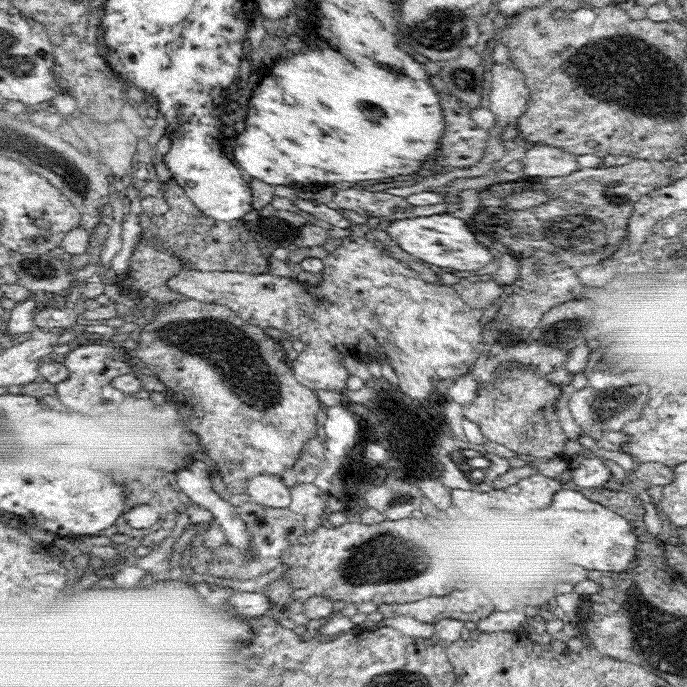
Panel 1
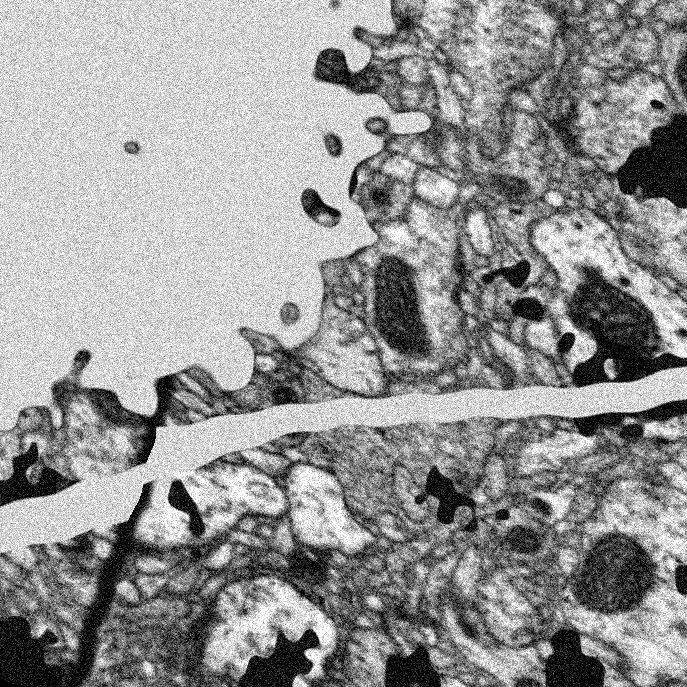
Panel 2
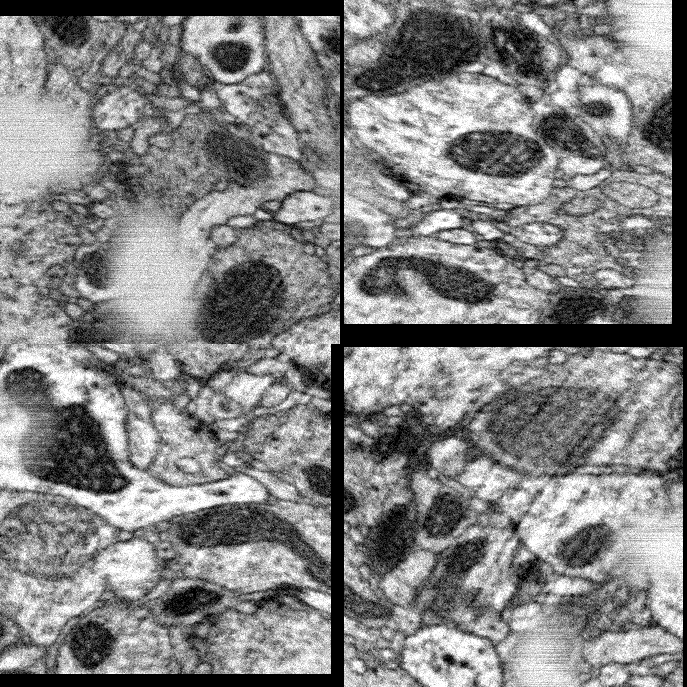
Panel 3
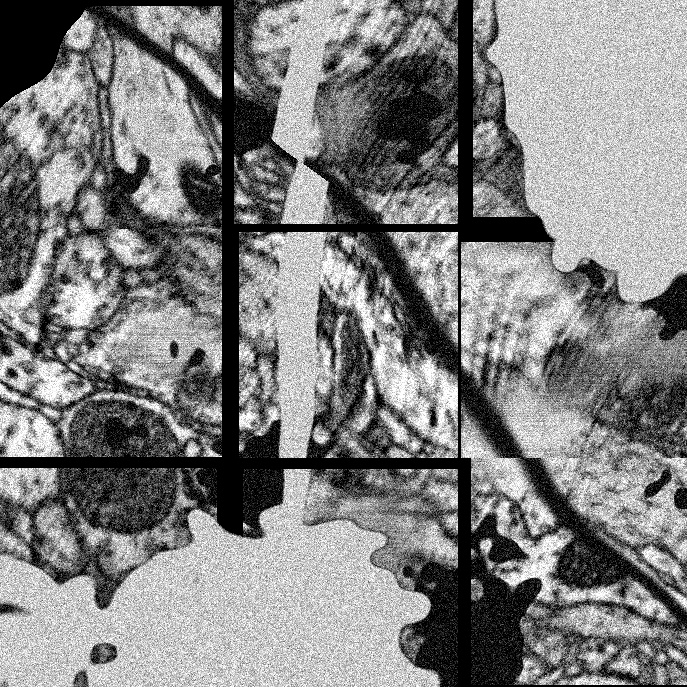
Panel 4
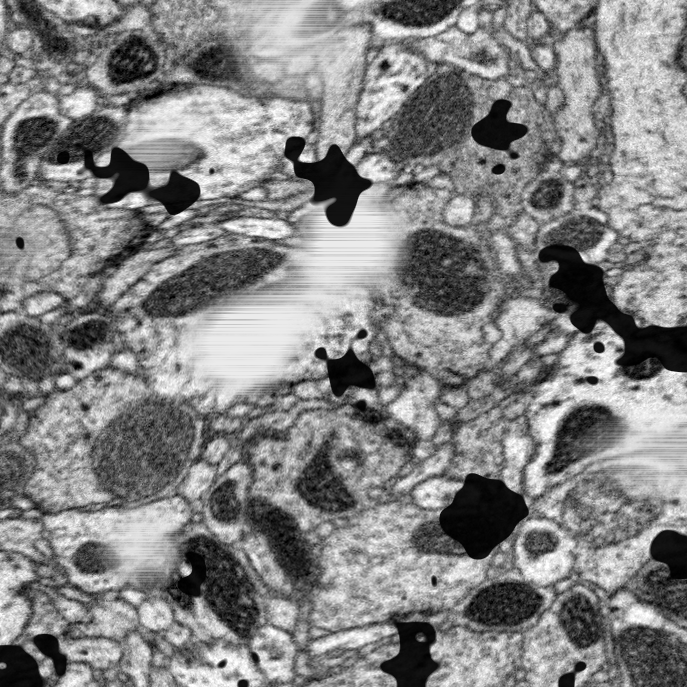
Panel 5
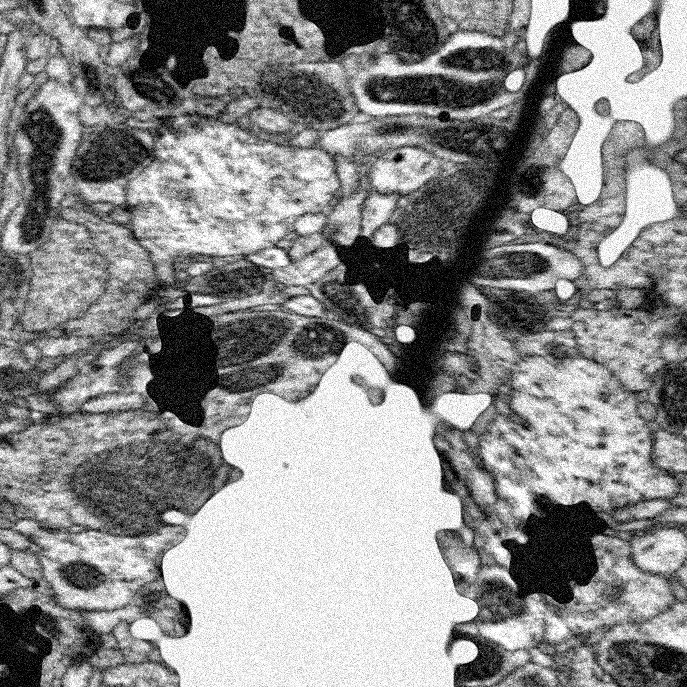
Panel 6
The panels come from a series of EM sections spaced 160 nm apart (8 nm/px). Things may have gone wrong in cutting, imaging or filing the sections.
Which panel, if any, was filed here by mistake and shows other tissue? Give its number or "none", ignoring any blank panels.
4

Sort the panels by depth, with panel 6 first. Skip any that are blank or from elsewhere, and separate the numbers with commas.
6, 5, 3, 2, 1

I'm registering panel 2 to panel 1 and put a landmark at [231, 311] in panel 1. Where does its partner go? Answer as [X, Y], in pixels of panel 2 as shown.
[373, 357]

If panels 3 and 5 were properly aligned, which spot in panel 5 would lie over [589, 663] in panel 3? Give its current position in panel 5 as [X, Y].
[95, 662]

